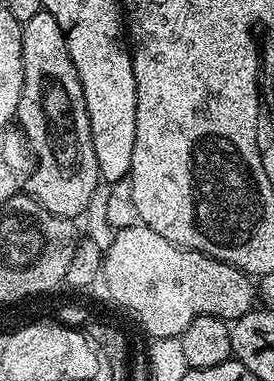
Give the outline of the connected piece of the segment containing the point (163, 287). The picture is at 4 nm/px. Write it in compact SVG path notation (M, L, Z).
M144 224L117 230L110 246L110 258L106 266L110 289L114 290L114 296L122 304L130 305L135 312L139 312L148 333L158 333L161 337L165 337L167 333L175 333L177 337L181 337L188 323L192 323L192 319L197 317L219 317L224 322L233 323L237 317L242 317L249 309L255 308L255 282L253 285L250 282L253 280L241 269L194 249L184 249L180 245L168 243L164 235L156 235L156 231Z

